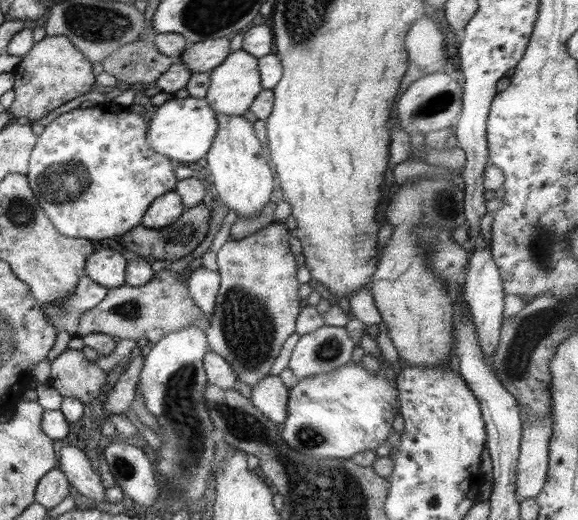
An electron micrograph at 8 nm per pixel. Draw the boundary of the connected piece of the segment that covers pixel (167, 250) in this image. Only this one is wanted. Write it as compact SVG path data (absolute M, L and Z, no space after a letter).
M202 203L194 208L185 209L176 222L162 227L159 230L149 229L141 224L135 226L132 230L125 232L124 236L120 236L118 242L120 242L128 252L133 252L136 256L147 259L149 262L164 260L170 263L183 256L188 256L188 254L194 252L194 250L204 242L206 236L208 236L208 230L210 230L211 211L212 206L207 207Z

